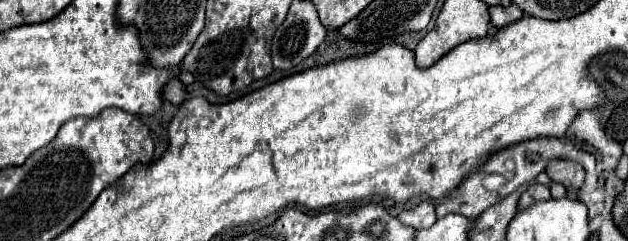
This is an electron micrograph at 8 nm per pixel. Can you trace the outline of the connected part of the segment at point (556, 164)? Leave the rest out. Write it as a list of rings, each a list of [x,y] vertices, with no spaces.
[[[553,159],[547,165],[547,175],[551,181],[565,185],[567,191],[577,191],[585,179],[583,167],[575,161],[569,161],[569,159]]]

